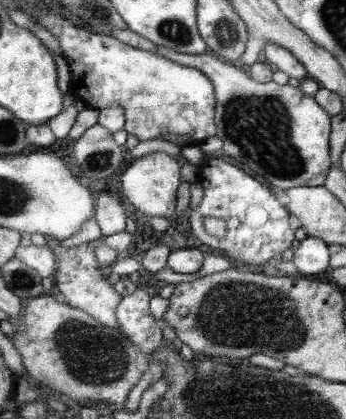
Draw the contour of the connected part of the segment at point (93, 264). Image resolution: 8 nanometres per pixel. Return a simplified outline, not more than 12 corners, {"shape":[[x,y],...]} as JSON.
{"shape":[[52,237],[54,293],[110,329],[124,295],[104,277],[88,243]]}

